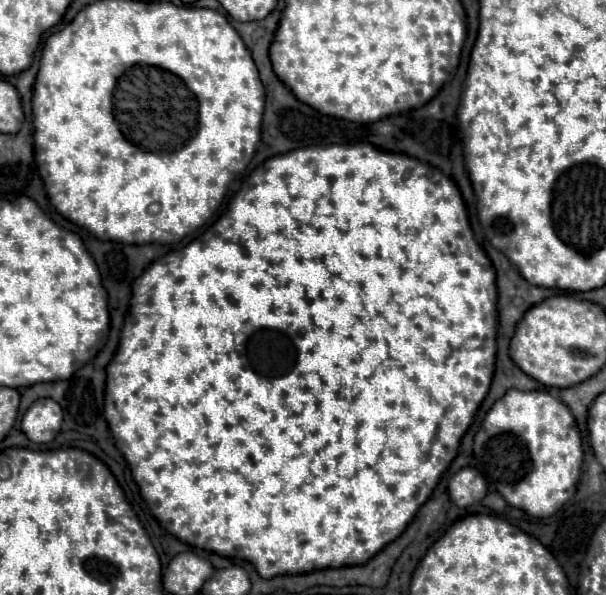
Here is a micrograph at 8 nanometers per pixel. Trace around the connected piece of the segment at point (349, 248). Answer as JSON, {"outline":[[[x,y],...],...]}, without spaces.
{"outline":[[[356,143],[356,145],[312,145],[312,147],[300,147],[292,153],[276,155],[264,161],[244,183],[242,189],[232,199],[228,211],[212,223],[205,233],[194,239],[185,248],[166,254],[154,261],[132,285],[132,299],[130,299],[130,311],[124,323],[124,331],[120,333],[120,345],[106,367],[108,381],[106,381],[106,403],[104,403],[104,419],[110,425],[110,431],[116,439],[116,447],[126,457],[132,477],[140,487],[140,495],[148,503],[152,515],[156,517],[158,509],[158,521],[160,525],[178,537],[180,541],[200,547],[204,551],[218,553],[222,557],[238,557],[244,561],[250,561],[260,577],[276,577],[276,575],[296,575],[296,573],[310,573],[314,569],[328,569],[328,567],[346,567],[346,565],[364,565],[368,559],[372,559],[382,547],[392,543],[412,521],[420,505],[432,495],[438,479],[449,468],[452,459],[455,459],[460,447],[462,435],[468,431],[474,415],[488,395],[492,373],[494,373],[494,357],[496,357],[496,325],[498,311],[496,308],[496,271],[492,267],[488,256],[482,247],[475,241],[471,229],[466,207],[460,195],[460,189],[456,183],[446,177],[440,169],[430,167],[426,163],[420,163],[418,159],[412,159],[402,153],[388,153],[380,151],[370,143]]]}

